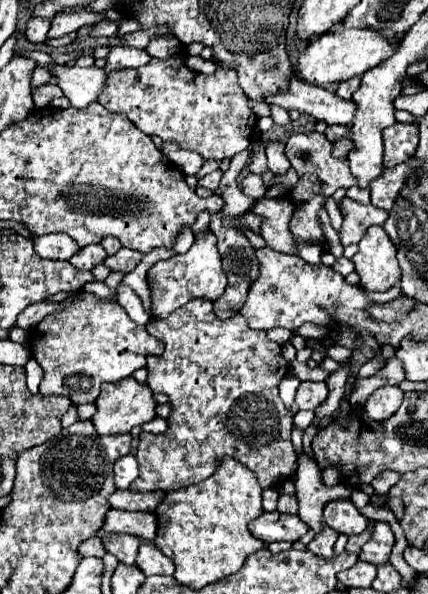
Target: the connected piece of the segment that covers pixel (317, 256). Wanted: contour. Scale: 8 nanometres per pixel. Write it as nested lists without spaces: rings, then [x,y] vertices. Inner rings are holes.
[[[295,241],[295,243],[297,243],[297,255],[303,261],[307,261],[311,265],[319,265],[321,263],[323,249],[321,249],[319,243],[303,243],[303,241]]]

